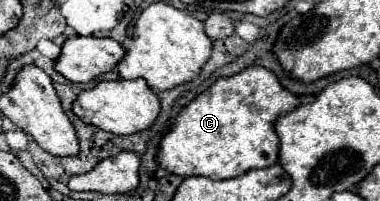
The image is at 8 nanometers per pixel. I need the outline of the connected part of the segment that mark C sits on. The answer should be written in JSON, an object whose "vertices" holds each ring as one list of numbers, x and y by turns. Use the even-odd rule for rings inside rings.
{"vertices":[[248,66,242,72,220,78,216,84,212,84,206,92,196,96,182,112,178,114,176,126,162,138,160,152,158,152,158,164,174,172,178,176,206,176,212,180,224,180,224,178,236,178,242,172,248,172,252,168,268,168,278,162,278,136,274,132,274,124,280,116,286,116,300,104,298,96,286,90,274,72,270,72,264,66]]}

